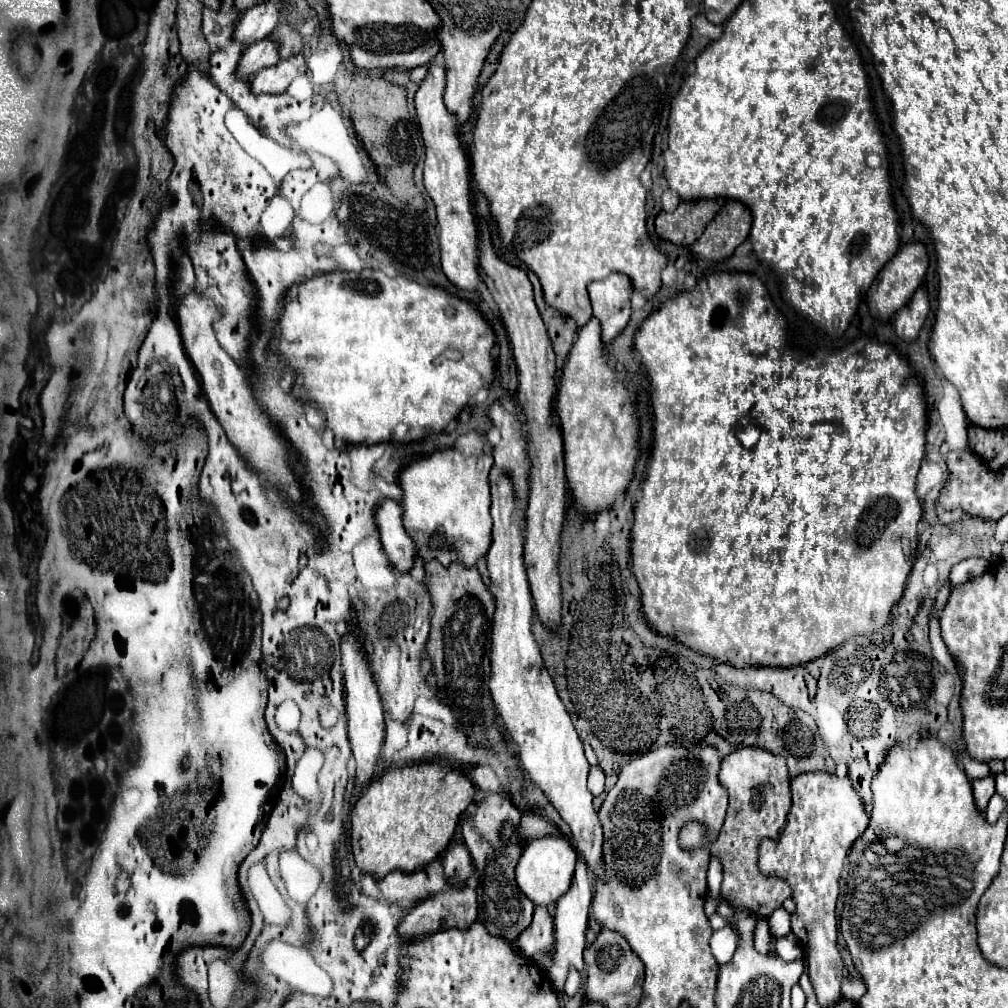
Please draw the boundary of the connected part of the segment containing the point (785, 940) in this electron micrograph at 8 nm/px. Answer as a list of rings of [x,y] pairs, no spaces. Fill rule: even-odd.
[[[793,933],[781,937],[781,941],[775,945],[775,949],[777,949],[777,955],[785,961],[795,961],[795,959],[803,957],[801,943],[797,941],[797,937],[793,937]]]

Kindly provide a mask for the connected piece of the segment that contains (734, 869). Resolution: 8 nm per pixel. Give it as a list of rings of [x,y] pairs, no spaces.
[[[741,747],[723,759],[719,781],[729,791],[729,809],[727,809],[727,817],[719,837],[713,843],[709,843],[709,851],[717,855],[723,865],[723,897],[733,907],[753,909],[753,911],[759,911],[761,917],[769,917],[793,893],[793,889],[781,877],[763,877],[759,871],[759,843],[763,839],[773,839],[773,841],[779,839],[785,827],[787,813],[791,809],[791,789],[789,789],[791,779],[787,773],[787,763],[785,759],[781,759],[779,755],[773,755],[771,751],[765,751],[759,747]]]

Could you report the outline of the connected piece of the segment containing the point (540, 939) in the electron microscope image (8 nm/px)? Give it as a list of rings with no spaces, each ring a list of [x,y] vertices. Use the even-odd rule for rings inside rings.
[[[546,906],[535,907],[538,908],[535,908],[531,925],[525,929],[525,931],[523,931],[523,933],[521,933],[521,935],[515,941],[513,941],[513,943],[510,943],[512,949],[515,949],[515,951],[519,950],[522,955],[525,955],[529,958],[544,950],[544,944],[546,944],[546,940],[555,940],[553,934],[553,922],[548,908],[545,908]]]

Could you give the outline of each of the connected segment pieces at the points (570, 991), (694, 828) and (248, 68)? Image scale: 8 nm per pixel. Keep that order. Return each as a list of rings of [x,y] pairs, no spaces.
[[[569,969],[567,979],[565,979],[565,985],[563,985],[565,995],[569,995],[569,997],[575,995],[577,989],[579,989],[579,983],[581,983],[581,975],[579,975],[579,971],[577,971],[577,969]]]
[[[691,823],[685,827],[685,831],[681,831],[681,845],[691,849],[691,847],[697,847],[697,845],[703,845],[703,831],[701,831],[701,825],[697,823]]]
[[[267,35],[261,41],[249,45],[241,57],[241,75],[253,77],[259,69],[265,69],[269,65],[275,65],[279,61],[279,47],[277,43]]]

